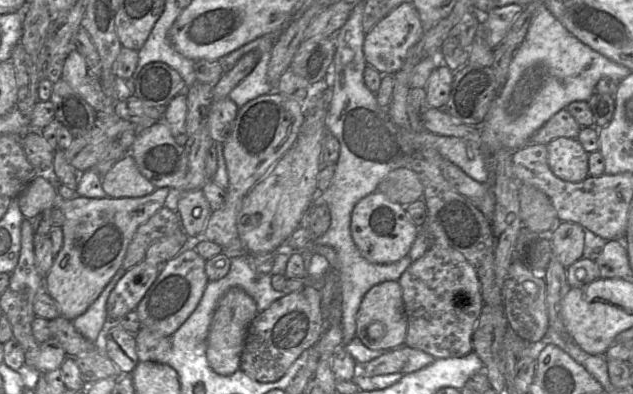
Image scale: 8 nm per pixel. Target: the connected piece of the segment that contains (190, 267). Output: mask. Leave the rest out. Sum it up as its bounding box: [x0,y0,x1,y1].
[136,249,209,337]

